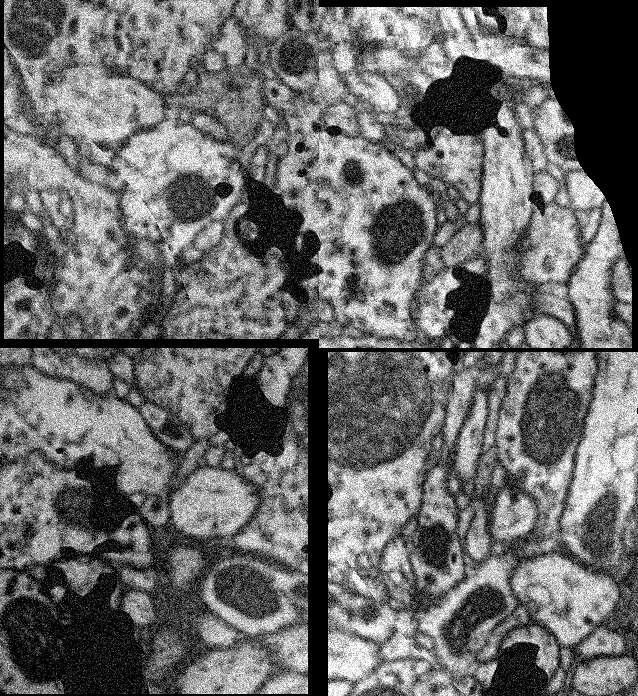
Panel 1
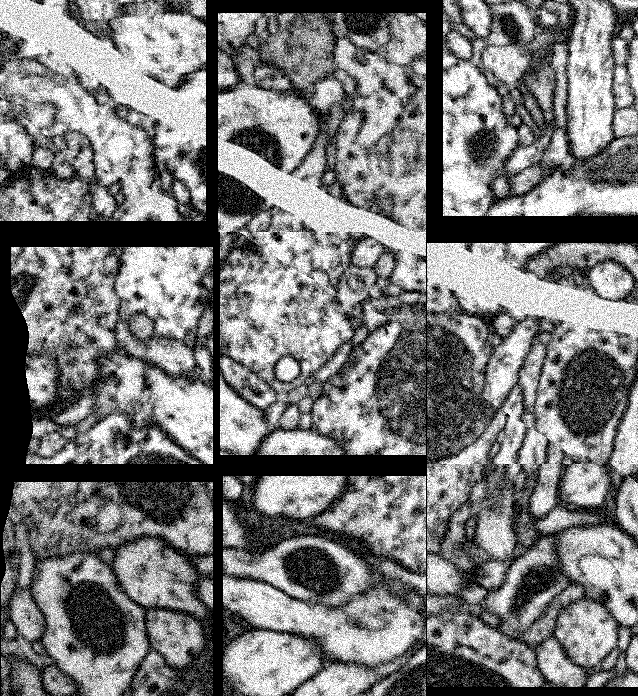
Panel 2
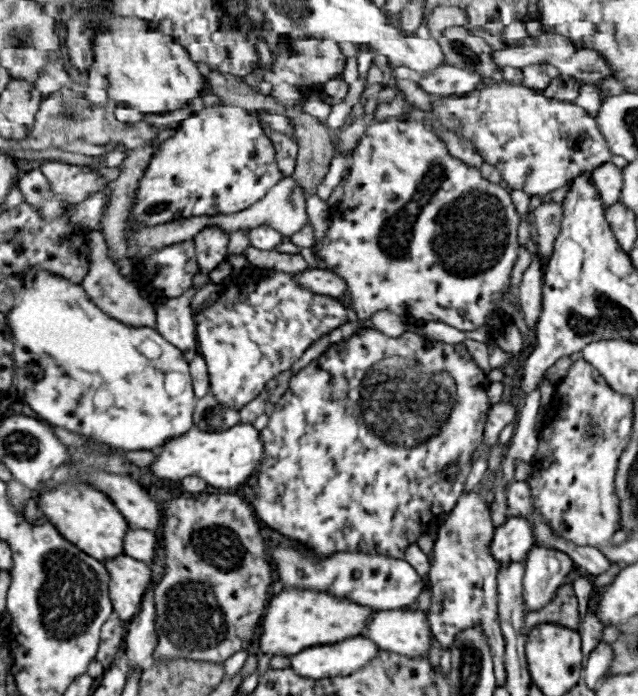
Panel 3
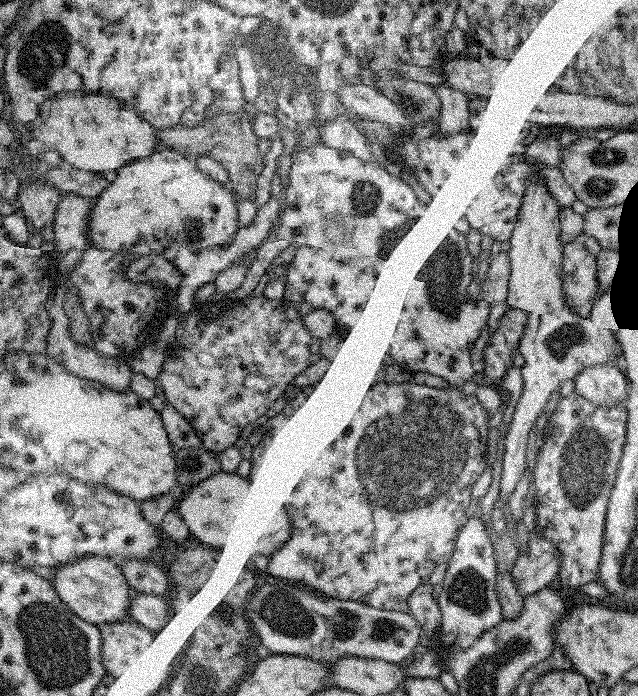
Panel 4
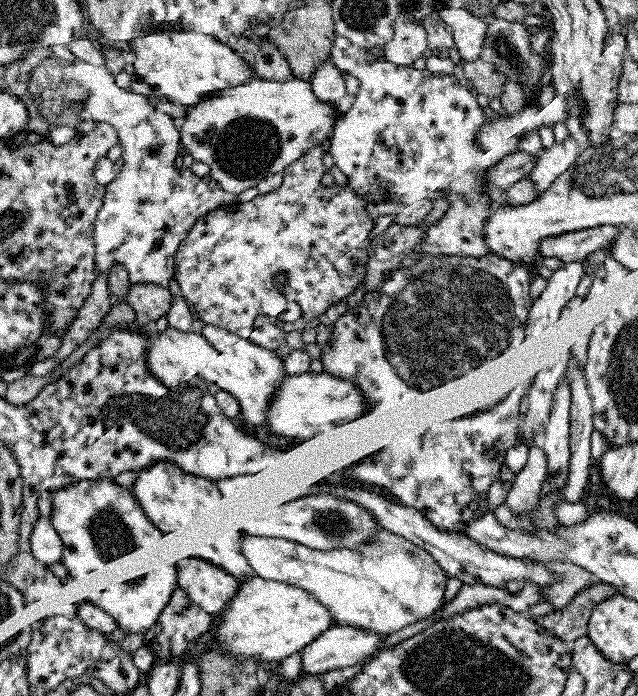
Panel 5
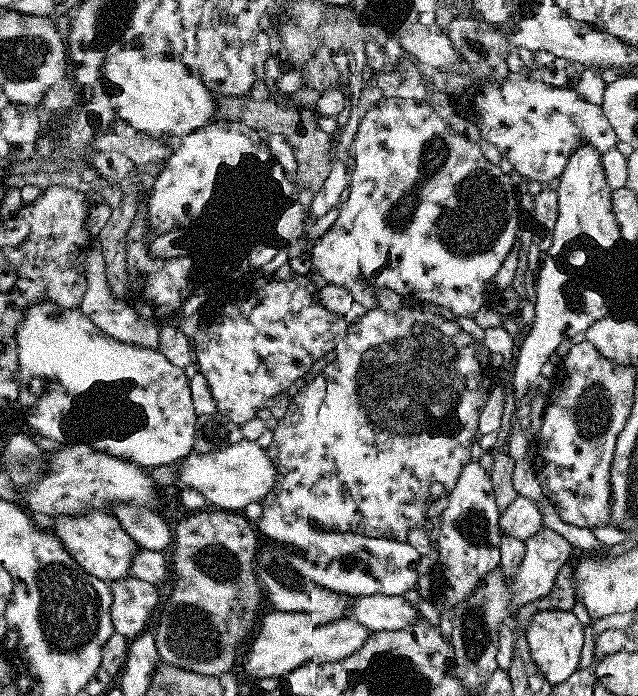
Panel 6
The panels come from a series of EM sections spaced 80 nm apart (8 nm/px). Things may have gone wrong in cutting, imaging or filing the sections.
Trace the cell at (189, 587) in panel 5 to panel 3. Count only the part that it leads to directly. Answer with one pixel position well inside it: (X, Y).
(129, 578)

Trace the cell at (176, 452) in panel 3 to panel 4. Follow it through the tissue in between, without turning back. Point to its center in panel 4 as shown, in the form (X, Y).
(226, 508)

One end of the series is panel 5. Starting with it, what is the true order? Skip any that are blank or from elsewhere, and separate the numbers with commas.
5, 2, 1, 4, 6, 3

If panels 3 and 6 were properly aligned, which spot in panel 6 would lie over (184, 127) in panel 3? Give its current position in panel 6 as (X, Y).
(183, 143)

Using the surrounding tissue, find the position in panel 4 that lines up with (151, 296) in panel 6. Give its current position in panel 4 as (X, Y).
(115, 329)

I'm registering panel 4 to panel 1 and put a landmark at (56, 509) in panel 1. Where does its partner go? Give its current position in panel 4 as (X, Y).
(77, 514)

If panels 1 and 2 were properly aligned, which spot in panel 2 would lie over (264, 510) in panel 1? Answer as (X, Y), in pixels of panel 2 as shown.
(336, 491)

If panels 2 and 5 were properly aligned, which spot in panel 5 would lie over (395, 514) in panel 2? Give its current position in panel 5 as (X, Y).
(414, 468)

